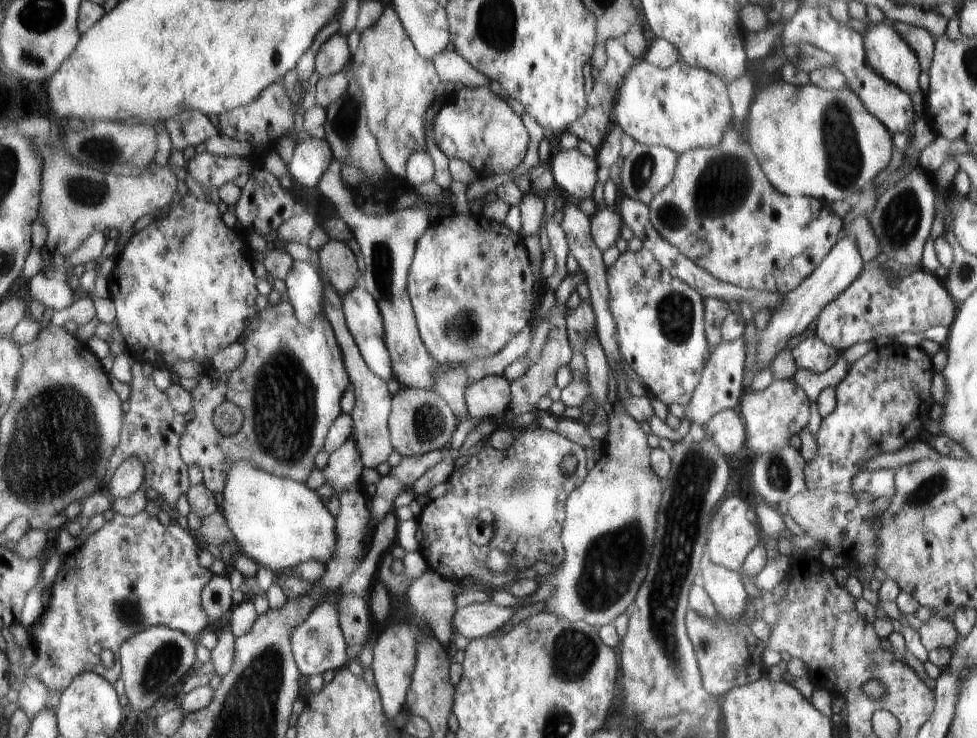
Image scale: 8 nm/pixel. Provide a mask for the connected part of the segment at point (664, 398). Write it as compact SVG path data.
M644 248L636 252L622 253L616 263L607 268L606 278L609 305L617 324L617 339L623 361L646 381L647 394L652 399L656 398L666 406L676 403L685 407L692 400L696 384L700 384L705 366L711 357L706 342L702 294L689 283L674 278L657 258L654 258L652 251Z

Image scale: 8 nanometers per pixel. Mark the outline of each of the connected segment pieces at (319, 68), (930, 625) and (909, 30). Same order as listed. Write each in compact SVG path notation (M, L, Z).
M338 32L320 47L315 58L315 71L320 74L320 77L347 71L352 56L348 51L346 39L346 35Z
M934 615L926 623L922 623L918 636L927 653L943 648L952 650L953 645L960 639L952 620Z
M895 21L893 26L914 50L914 54L922 65L922 70L928 73L935 51L934 37L927 30L904 21Z

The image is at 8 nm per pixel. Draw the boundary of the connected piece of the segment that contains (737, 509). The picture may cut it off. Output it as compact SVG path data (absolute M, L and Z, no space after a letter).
M730 496L730 498L723 499L722 506L718 507L711 524L713 537L709 542L709 549L707 550L708 561L710 563L726 567L737 573L740 572L746 557L749 556L752 550L756 548L756 544L758 544L758 530L746 518L746 512L748 512L748 504L742 498Z

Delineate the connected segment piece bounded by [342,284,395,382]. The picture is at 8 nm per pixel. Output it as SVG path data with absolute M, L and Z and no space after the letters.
M360 284L349 293L342 296L342 310L345 313L345 321L348 323L350 332L360 347L365 362L378 375L378 378L386 382L395 376L392 359L385 343L385 324L379 306L372 295Z

